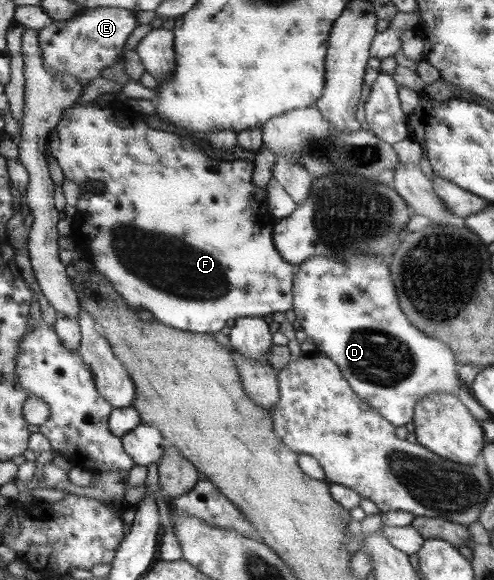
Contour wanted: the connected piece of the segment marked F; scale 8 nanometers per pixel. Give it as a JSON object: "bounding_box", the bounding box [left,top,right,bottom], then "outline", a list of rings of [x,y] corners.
{"bounding_box":[50,98,296,334],"outline":[[[116,98],[113,105],[99,107],[97,103],[74,105],[65,110],[63,121],[52,131],[50,137],[51,151],[59,165],[63,168],[66,178],[82,187],[86,182],[103,182],[101,192],[86,191],[78,198],[76,213],[73,218],[71,240],[75,247],[83,254],[83,258],[94,264],[104,273],[116,290],[125,298],[133,308],[146,308],[150,310],[160,322],[172,328],[180,328],[182,332],[198,334],[214,334],[220,332],[228,322],[238,318],[263,317],[273,312],[284,313],[293,306],[293,286],[296,266],[284,261],[275,249],[273,241],[273,228],[276,221],[269,214],[265,191],[259,190],[250,182],[250,175],[254,170],[253,161],[223,157],[222,161],[207,156],[191,134],[174,134],[165,130],[151,127],[139,112],[132,112],[122,99]]]}

